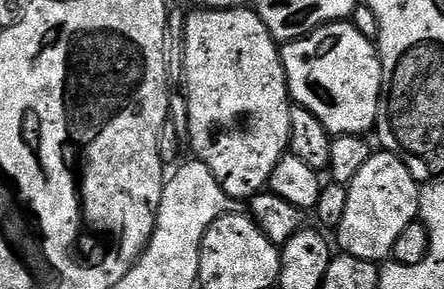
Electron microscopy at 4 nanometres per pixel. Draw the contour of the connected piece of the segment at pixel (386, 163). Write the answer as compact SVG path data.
M386 151L372 152L369 163L357 171L357 175L347 186L349 201L345 203L345 215L337 230L339 245L344 254L357 259L383 263L391 257L393 243L401 236L401 231L409 227L419 216L420 182L401 163L397 155Z

